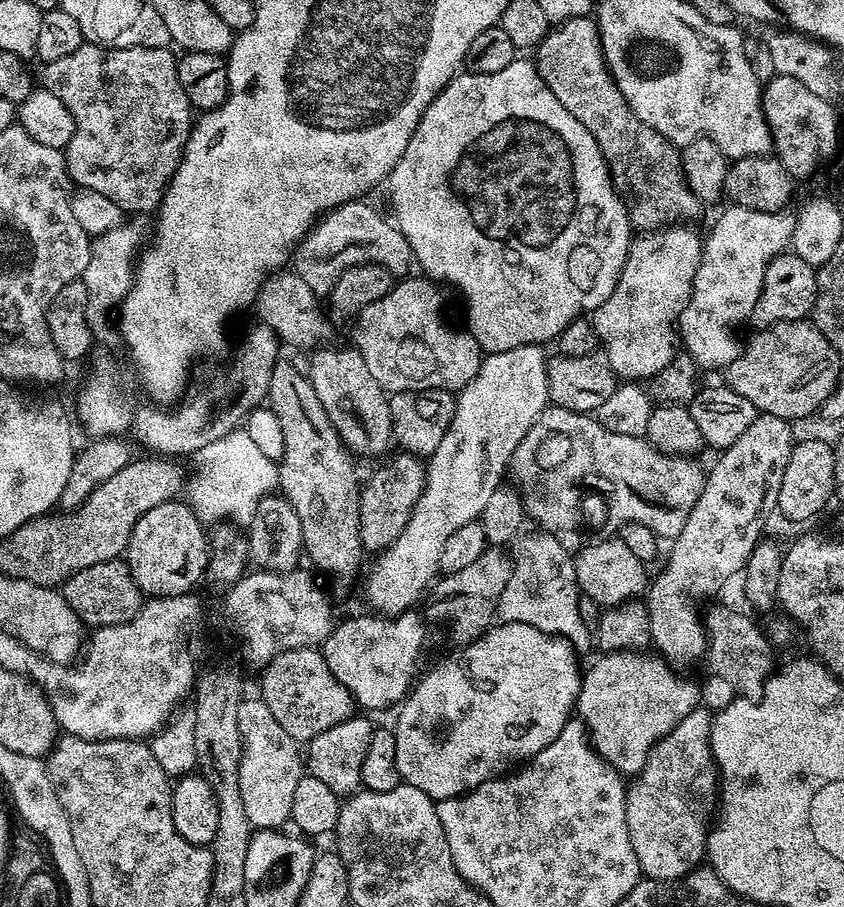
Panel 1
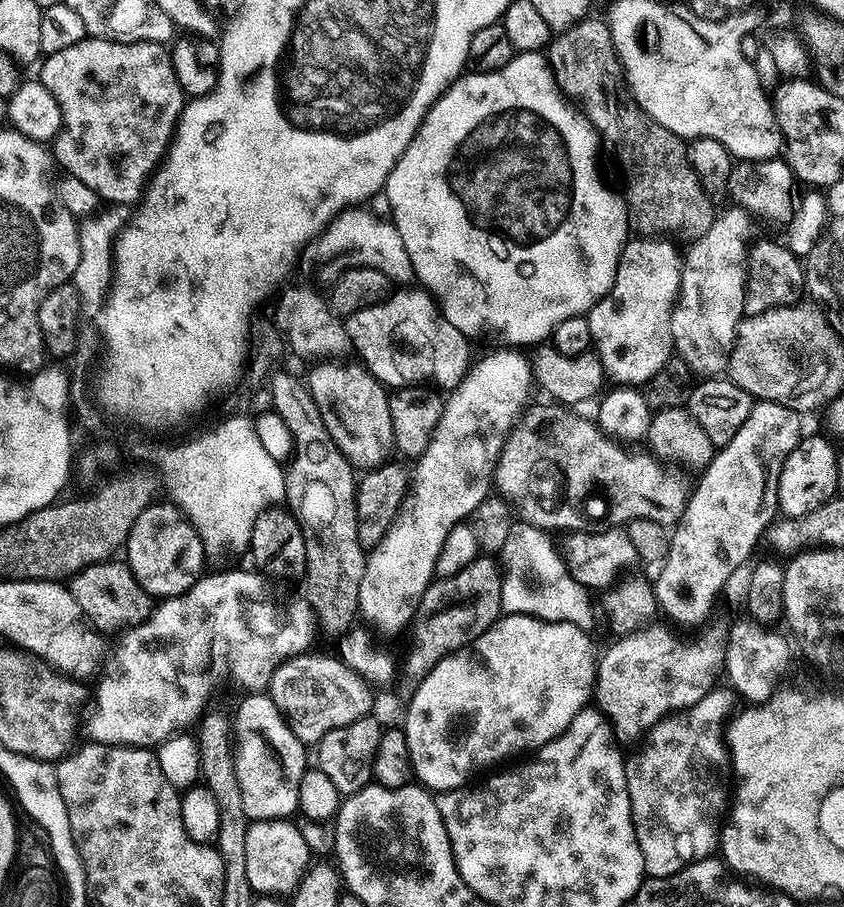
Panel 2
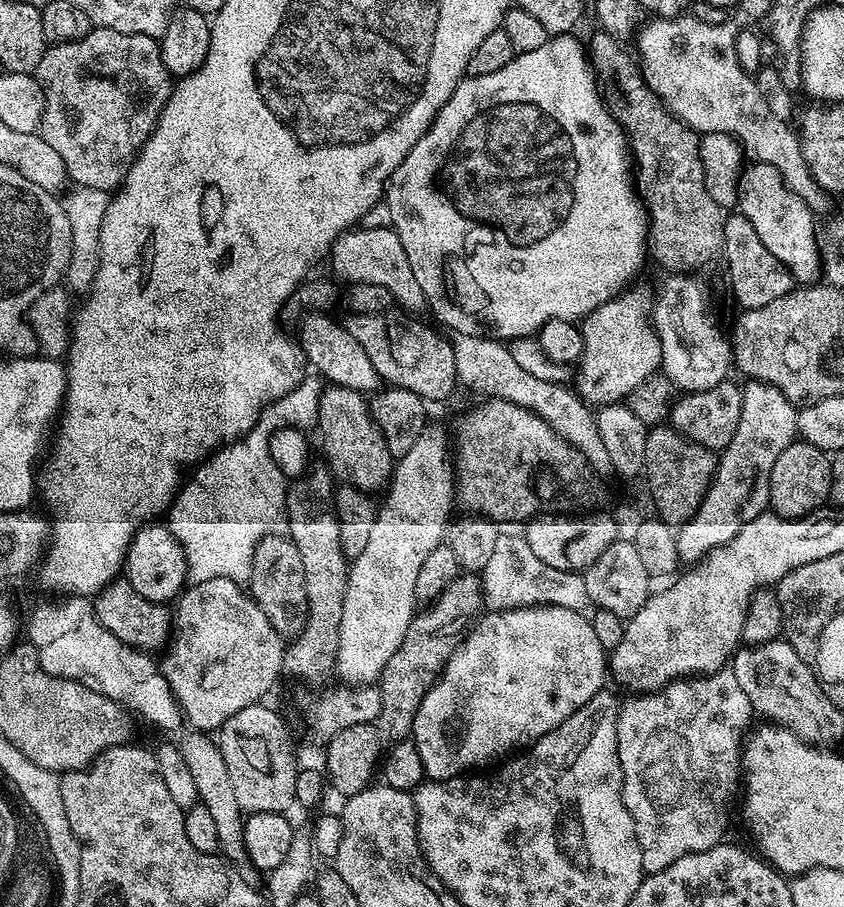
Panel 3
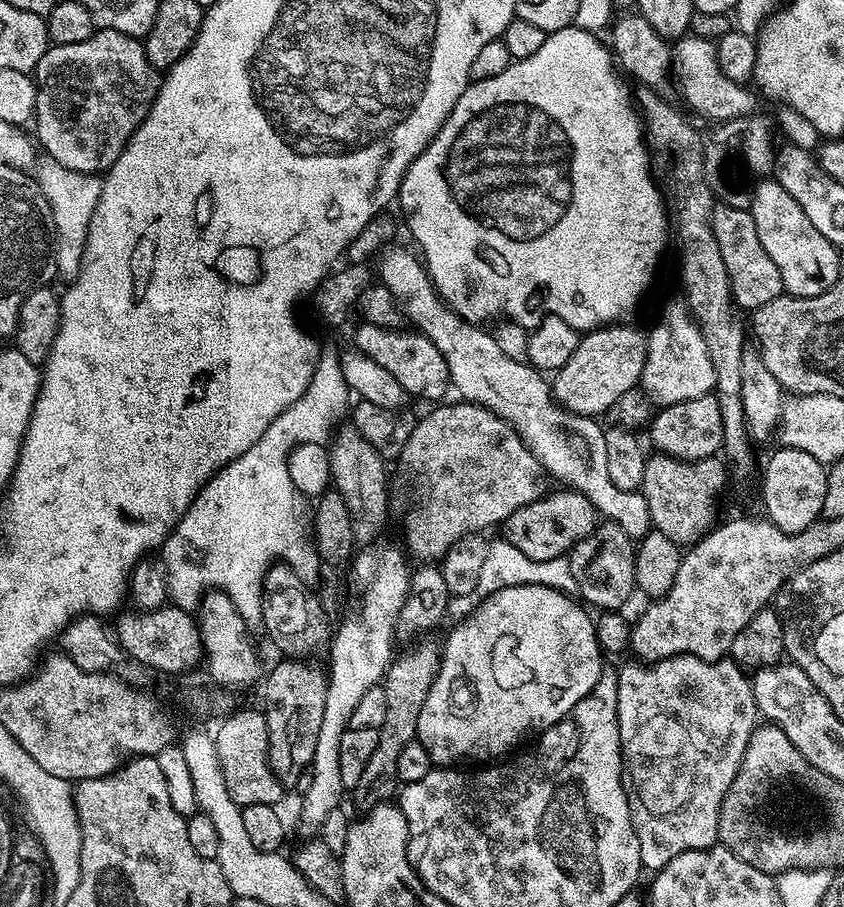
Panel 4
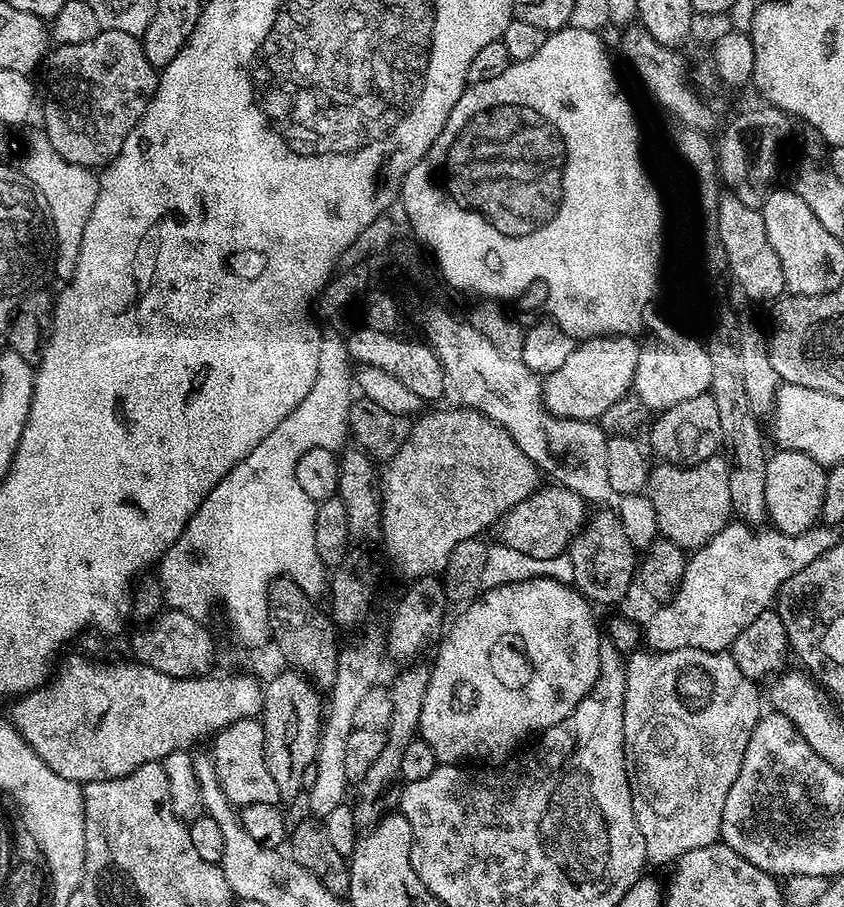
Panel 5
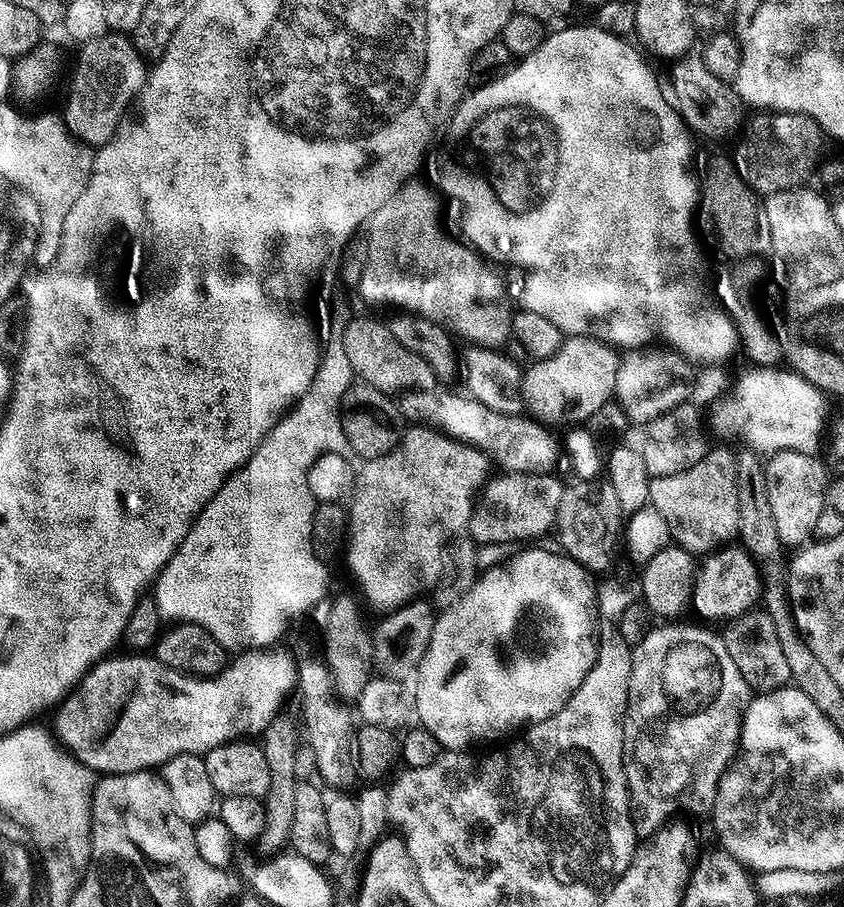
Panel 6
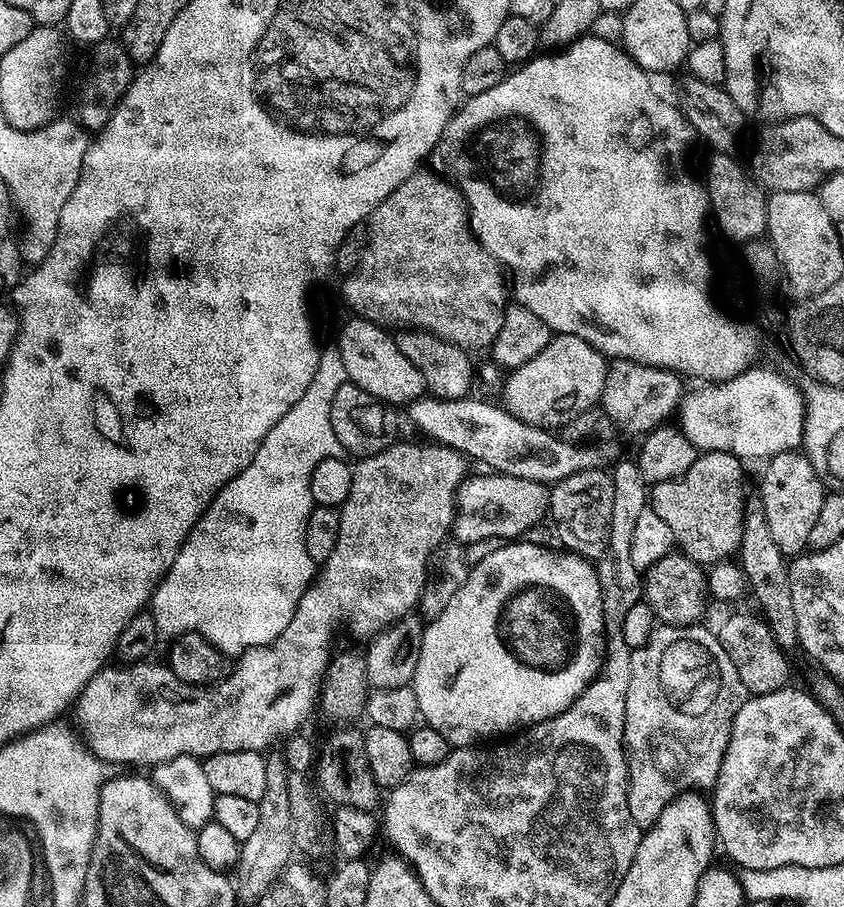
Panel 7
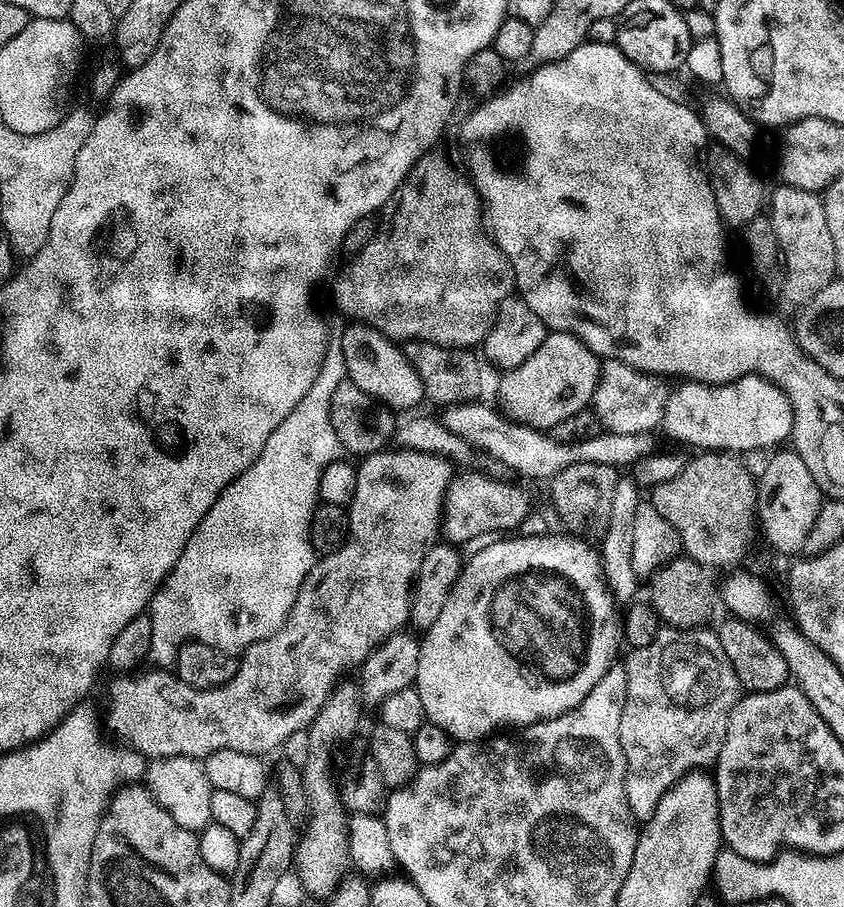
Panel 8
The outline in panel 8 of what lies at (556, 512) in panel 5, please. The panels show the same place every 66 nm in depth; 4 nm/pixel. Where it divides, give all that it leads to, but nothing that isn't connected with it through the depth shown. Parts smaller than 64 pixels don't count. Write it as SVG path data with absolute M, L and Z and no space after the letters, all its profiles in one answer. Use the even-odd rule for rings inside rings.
M464 472L453 475L446 495L444 495L444 519L442 532L451 543L459 546L478 538L482 534L512 534L528 516L532 500L524 488L511 484L508 480L495 480L480 472Z

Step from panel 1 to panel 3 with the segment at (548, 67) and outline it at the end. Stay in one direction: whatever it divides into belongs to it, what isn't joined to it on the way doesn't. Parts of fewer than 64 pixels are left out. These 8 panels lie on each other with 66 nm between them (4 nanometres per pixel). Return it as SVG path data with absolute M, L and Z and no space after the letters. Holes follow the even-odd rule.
M601 30L586 40L586 55L592 71L596 74L598 87L604 97L604 104L616 123L624 129L628 138L630 160L634 165L634 187L643 203L648 218L648 238L650 256L657 260L668 272L692 272L716 259L724 248L725 213L714 198L706 191L705 175L702 173L700 156L700 136L687 124L668 111L665 104L650 90L644 81L640 65L624 49L620 40Z

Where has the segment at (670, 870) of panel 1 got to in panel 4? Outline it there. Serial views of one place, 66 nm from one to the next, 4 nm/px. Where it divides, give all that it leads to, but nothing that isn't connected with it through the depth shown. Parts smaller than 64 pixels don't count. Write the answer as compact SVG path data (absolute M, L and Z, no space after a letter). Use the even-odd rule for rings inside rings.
M672 656L669 660L658 660L649 666L641 663L624 664L620 672L615 673L618 686L618 730L620 731L620 753L624 759L624 790L628 793L628 805L632 815L632 825L638 834L640 843L640 862L645 869L659 870L665 868L670 861L678 858L678 854L687 852L692 835L696 832L696 816L708 816L719 813L726 790L730 790L730 782L738 774L744 761L746 746L752 737L752 731L758 727L758 711L756 709L752 683L746 675L745 669L731 658L722 660L702 660L697 656Z

